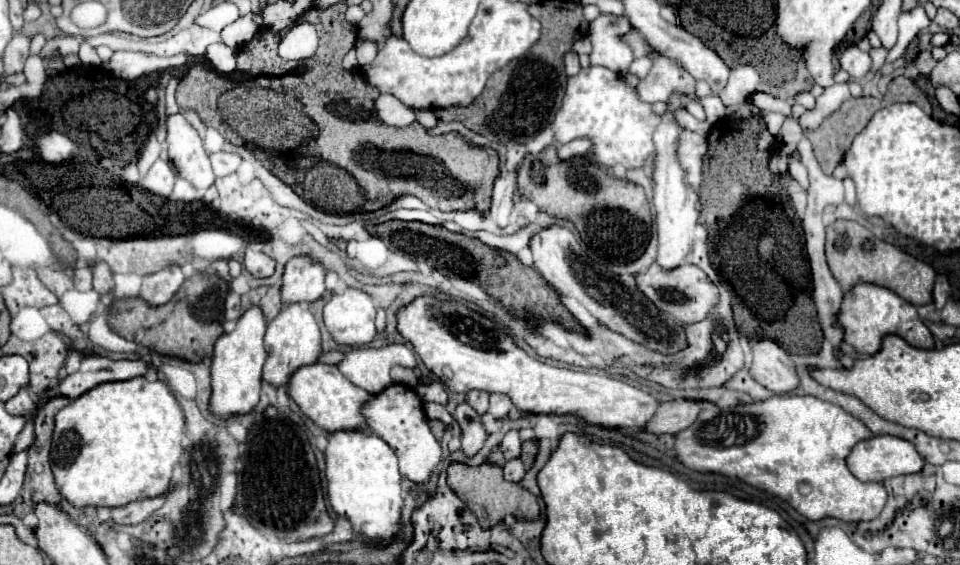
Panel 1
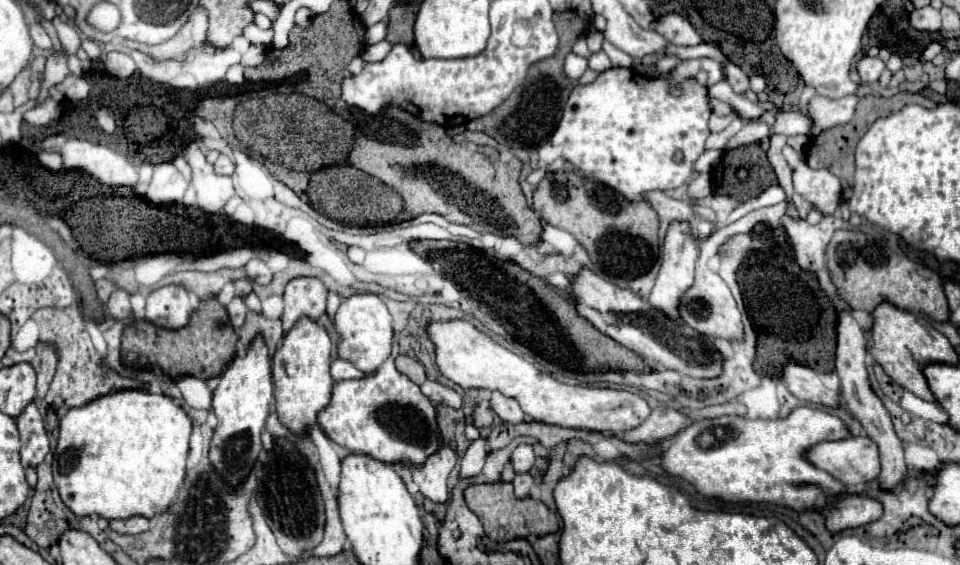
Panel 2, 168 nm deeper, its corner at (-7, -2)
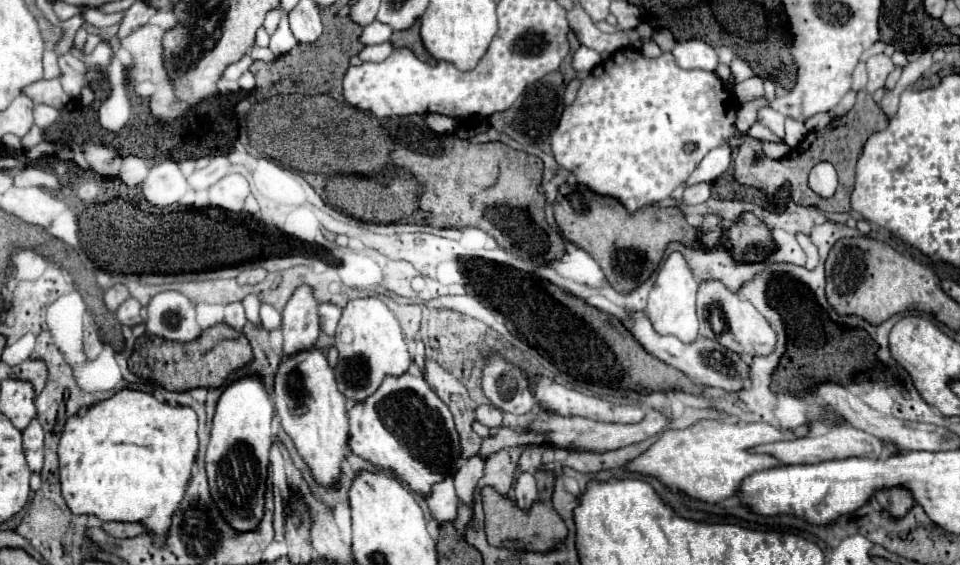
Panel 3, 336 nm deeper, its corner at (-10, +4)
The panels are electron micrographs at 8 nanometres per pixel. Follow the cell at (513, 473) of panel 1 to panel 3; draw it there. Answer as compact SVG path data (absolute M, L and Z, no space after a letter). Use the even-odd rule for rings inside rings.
M522 473L518 477L518 481L516 481L514 493L516 493L516 505L522 511L528 511L532 507L532 503L536 501L536 481L534 481L534 475L532 473Z

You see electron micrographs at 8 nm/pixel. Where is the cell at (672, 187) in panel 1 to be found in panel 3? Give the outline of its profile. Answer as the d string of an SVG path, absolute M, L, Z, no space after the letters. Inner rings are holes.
M672 253L662 265L656 283L648 297L646 315L650 317L656 333L674 335L682 343L694 343L698 339L698 317L696 317L696 291L698 281L694 279L688 263L680 253Z

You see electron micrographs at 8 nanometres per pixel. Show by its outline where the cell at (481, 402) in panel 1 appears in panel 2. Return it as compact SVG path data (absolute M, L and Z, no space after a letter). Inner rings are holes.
M479 401L477 407L475 407L473 417L475 417L475 427L489 427L495 419L495 413L491 411L489 401Z

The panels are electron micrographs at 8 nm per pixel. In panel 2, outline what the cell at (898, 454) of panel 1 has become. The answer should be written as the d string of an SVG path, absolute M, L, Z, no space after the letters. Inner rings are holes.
M867 437L817 443L807 457L815 467L831 473L845 485L859 485L879 479L879 449Z

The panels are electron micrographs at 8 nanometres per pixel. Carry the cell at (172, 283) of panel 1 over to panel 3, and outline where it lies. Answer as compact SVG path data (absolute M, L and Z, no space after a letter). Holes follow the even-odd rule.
M162 291L150 301L146 327L148 327L148 333L152 333L156 337L162 337L168 341L180 341L180 343L190 343L196 337L200 337L200 333L202 333L196 323L194 305L178 291Z

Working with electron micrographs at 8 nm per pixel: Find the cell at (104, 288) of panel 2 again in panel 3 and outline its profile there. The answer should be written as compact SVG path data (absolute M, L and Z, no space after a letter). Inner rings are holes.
M114 285L104 293L104 303L106 303L108 311L114 313L118 309L118 305L122 305L122 301L126 301L128 297L130 297L130 293L124 285Z

